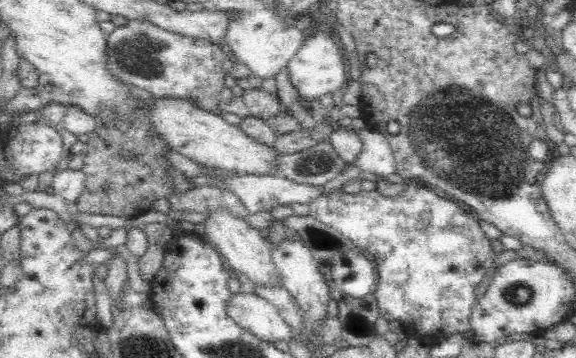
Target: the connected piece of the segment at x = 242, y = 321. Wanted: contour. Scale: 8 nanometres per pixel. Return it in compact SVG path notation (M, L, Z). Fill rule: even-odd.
M234 293L224 304L226 315L240 328L262 340L294 341L295 332L268 301L252 293Z

